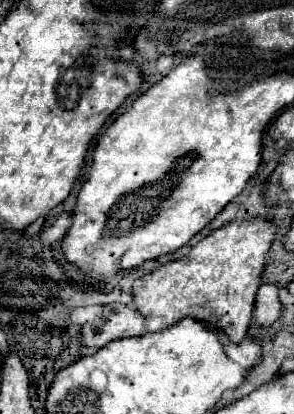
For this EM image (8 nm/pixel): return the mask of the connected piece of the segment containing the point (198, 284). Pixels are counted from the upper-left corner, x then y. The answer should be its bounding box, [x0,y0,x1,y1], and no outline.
[133,218,275,344]

